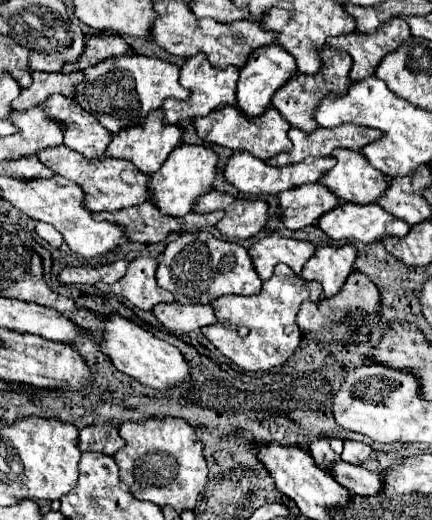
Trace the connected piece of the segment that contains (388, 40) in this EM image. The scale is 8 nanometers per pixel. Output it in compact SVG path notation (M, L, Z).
M391 18L373 34L361 34L359 30L355 30L351 34L329 38L327 42L333 48L341 48L349 52L349 56L353 58L349 80L359 80L375 74L375 68L381 62L381 58L389 54L393 48L397 48L409 36L411 30L407 22L401 18Z

